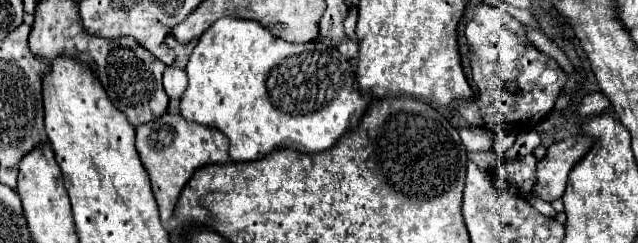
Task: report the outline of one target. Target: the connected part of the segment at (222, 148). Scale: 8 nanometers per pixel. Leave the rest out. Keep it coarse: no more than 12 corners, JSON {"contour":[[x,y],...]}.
{"contour":[[165,112],[137,128],[161,222],[201,166],[229,160],[217,128]]}

